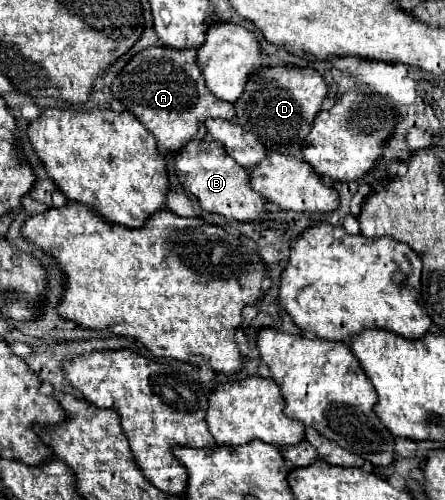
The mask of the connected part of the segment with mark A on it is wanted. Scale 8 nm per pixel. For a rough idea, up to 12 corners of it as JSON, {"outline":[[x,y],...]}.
{"outline":[[142,50],[112,94],[170,154],[234,120],[194,50]]}

